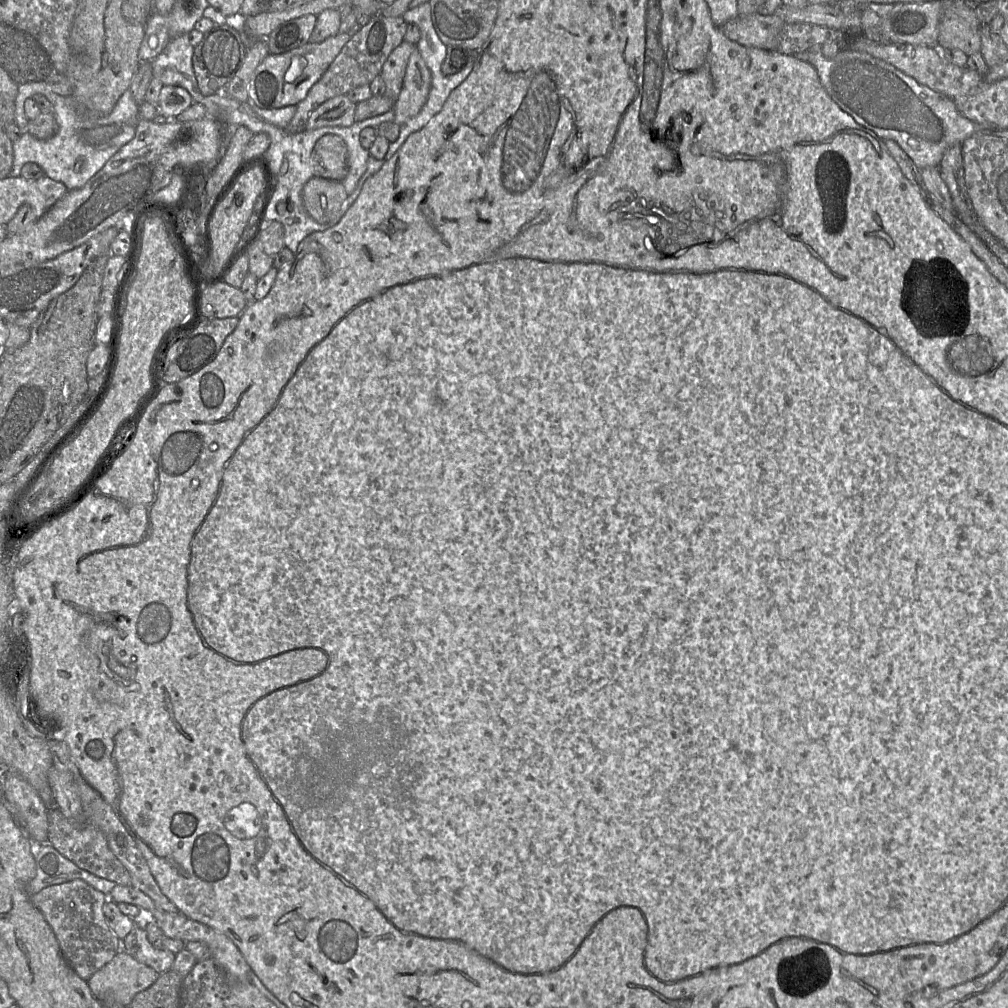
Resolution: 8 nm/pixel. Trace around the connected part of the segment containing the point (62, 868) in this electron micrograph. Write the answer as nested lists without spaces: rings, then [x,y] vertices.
[[[50,843],[35,845],[34,858],[36,876],[27,885],[27,893],[30,897],[48,886],[76,879],[85,881],[106,896],[109,896],[116,885],[113,881],[100,878],[79,868],[58,852]]]

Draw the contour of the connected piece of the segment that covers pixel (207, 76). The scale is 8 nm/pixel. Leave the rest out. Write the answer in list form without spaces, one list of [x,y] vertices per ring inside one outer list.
[[[227,24],[215,25],[210,31],[204,33],[201,42],[194,47],[192,58],[194,74],[201,94],[209,96],[224,92],[225,85],[233,79],[242,66],[248,43],[252,41],[254,40],[244,32],[244,25],[243,30],[238,30]]]

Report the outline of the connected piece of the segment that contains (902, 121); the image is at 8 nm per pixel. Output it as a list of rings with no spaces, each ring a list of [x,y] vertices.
[[[810,49],[794,55],[815,67],[823,87],[844,112],[880,139],[895,141],[919,170],[927,167],[939,168],[944,153],[950,147],[962,145],[975,132],[985,128],[965,118],[949,97],[918,83],[891,64],[865,52],[844,49],[834,58],[826,58],[821,49]]]

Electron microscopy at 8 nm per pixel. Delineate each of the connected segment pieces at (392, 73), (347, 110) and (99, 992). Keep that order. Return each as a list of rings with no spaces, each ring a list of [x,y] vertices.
[[[403,41],[383,65],[380,75],[386,84],[386,96],[394,102],[400,95],[410,56],[416,48],[417,45]]]
[[[347,95],[335,96],[322,103],[310,114],[306,128],[314,130],[326,126],[351,126],[356,122],[356,105]]]
[[[120,950],[87,982],[92,994],[101,1003],[105,1000],[113,1000],[127,1007],[134,996],[150,987],[158,976],[159,973],[153,968]]]

